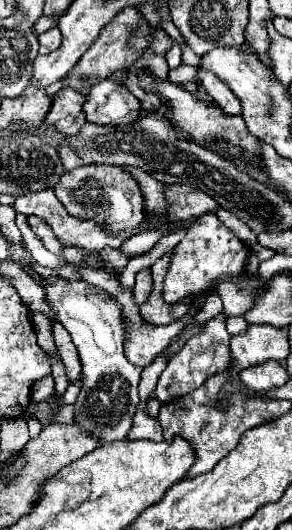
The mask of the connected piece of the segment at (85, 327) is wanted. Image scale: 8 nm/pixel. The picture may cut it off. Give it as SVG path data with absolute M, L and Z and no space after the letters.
M41 277L41 287L53 319L69 331L83 365L83 387L75 401L75 423L79 423L87 433L99 437L101 443L125 439L139 403L137 385L141 367L129 363L123 353L125 339L121 329L121 305L113 303L103 289L85 281Z

